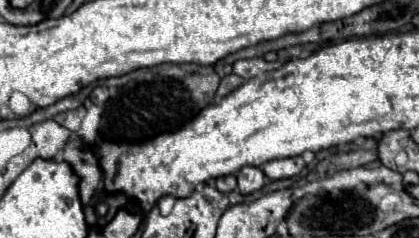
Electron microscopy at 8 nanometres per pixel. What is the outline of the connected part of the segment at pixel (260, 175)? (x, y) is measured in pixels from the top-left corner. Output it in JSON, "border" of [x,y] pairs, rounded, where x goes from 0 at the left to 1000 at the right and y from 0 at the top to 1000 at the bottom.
{"border":[[[582,697],[563,723],[573,815],[601,815],[630,782],[630,723],[611,697]]]}

